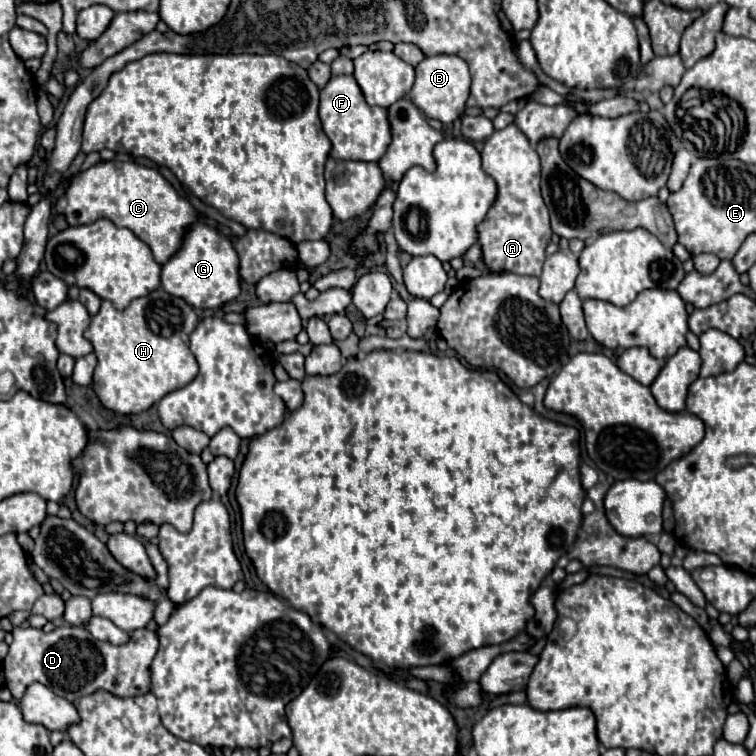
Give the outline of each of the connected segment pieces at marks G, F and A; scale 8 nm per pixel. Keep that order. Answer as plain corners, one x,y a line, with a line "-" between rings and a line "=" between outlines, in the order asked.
194,222
184,234
180,250
162,264
162,288
194,308
218,308
240,294
240,260
234,244
206,224
=
332,76
320,90
320,120
324,134
332,142
330,158
334,160
378,162
390,146
390,124
386,118
386,108
368,106
354,76
=
516,124
506,126
504,130
496,130
482,148
482,170
494,178
498,186
496,200
488,210
486,218
478,226
478,244
482,248
482,260
490,272
514,272
514,274
528,274
540,276
542,264
546,260
546,246
552,238
550,228
550,214
542,200
540,192
540,158
536,150
530,146
528,138
516,128

